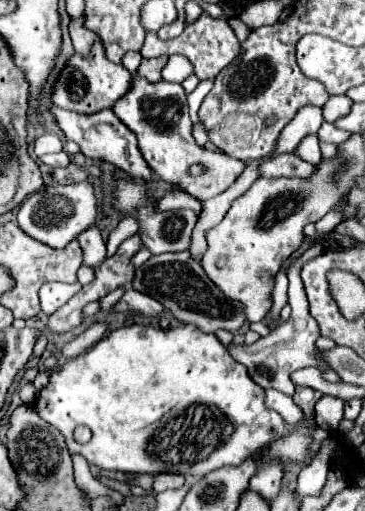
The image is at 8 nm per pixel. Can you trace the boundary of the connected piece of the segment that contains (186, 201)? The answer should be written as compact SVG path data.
M167 190L165 198L161 198L156 205L156 211L167 211L169 208L193 208L197 214L201 210L201 202L195 200L187 192L177 192L177 190Z

